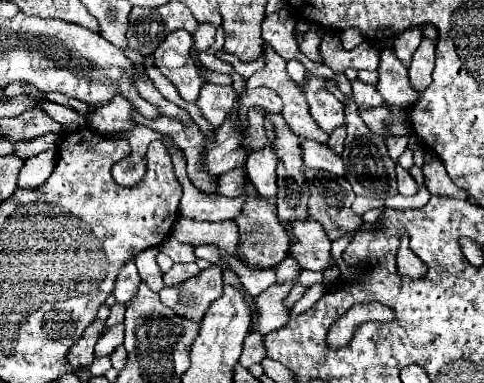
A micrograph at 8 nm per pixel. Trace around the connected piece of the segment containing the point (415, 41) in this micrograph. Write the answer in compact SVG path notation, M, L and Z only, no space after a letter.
M414 28L414 30L406 30L406 34L398 40L392 40L394 44L394 50L396 50L396 56L402 60L402 64L408 68L410 66L410 58L412 54L416 52L418 44L422 42L422 30L420 28Z

